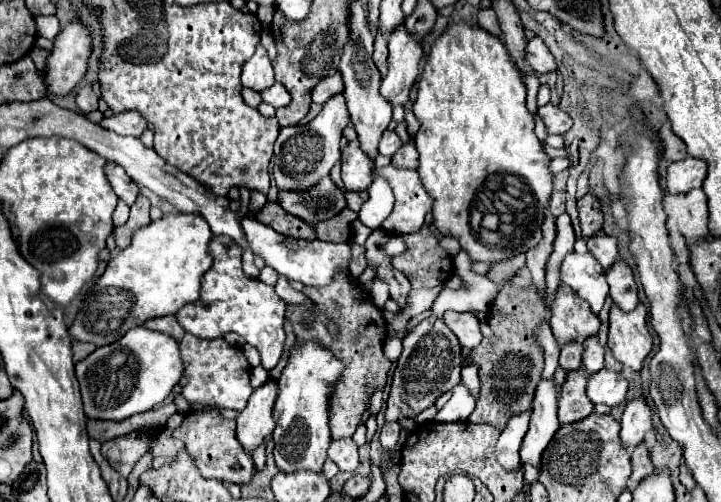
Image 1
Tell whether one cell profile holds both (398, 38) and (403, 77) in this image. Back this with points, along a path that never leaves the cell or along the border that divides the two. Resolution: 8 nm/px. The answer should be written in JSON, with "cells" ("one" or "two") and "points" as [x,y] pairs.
{"cells":"one","points":[[394,59]]}

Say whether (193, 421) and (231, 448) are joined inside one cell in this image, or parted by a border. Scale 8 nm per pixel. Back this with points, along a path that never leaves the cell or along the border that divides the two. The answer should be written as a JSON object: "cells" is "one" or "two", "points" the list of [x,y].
{"cells":"one","points":[[227,446]]}

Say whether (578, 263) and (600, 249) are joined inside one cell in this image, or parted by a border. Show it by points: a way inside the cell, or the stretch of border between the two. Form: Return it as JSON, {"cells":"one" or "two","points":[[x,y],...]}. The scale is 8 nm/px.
{"cells":"two","points":[[588,251],[590,251],[590,254],[592,254],[592,256],[599,262],[599,265],[602,265],[602,268],[605,271]]}

